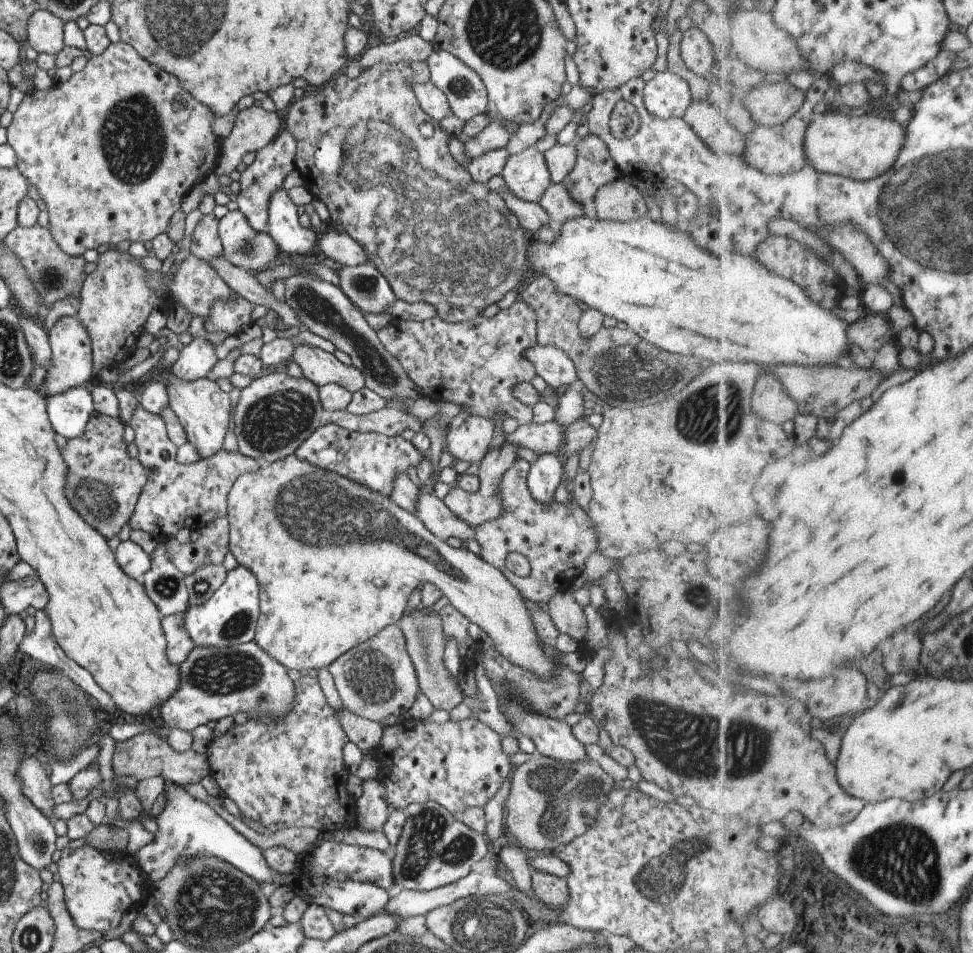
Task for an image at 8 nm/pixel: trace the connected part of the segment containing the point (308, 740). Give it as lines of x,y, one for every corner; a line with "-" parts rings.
301,676
292,684
293,701
283,717
267,722
249,717
245,724
233,723
225,734
211,738
205,756
209,775
217,783
221,796
231,800
244,817
261,823
267,832
307,827
323,834
345,826
346,809
355,802
355,797
346,792
347,770
342,762
342,749
348,739
325,703
316,678

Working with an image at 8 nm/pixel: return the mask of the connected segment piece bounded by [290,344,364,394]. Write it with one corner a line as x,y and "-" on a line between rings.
293,345
290,360
316,387
334,383
351,394
364,386
364,377
352,365
344,366
331,352
327,352
327,348

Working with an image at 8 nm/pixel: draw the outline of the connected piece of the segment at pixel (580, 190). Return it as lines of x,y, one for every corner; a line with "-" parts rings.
588,134
575,148
575,163
559,184
565,188
572,202
580,205
585,214
591,215
595,192
621,175
609,157
605,144
597,136

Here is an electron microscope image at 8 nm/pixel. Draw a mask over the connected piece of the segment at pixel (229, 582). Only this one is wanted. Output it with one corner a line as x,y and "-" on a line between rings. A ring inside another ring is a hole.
237,566
226,572
226,578
215,593
203,604
188,606
181,613
182,624
194,647
226,648
252,641
258,620
256,577
248,569

